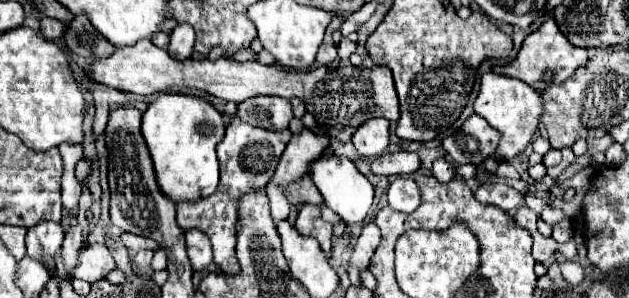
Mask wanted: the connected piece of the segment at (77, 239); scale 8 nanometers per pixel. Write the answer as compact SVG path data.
M71 223L71 227L67 229L65 241L63 241L63 265L67 269L67 273L71 273L73 267L77 267L77 259L79 253L83 249L83 235L81 235L81 227L77 223Z

